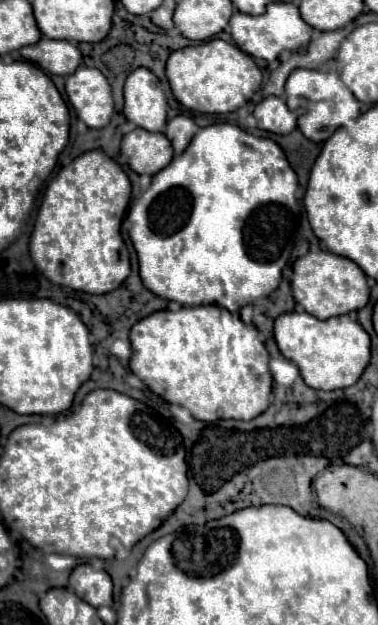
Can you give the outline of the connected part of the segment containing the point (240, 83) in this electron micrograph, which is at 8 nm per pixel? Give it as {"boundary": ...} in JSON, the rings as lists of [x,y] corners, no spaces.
{"boundary":[[[219,38],[175,50],[167,60],[165,72],[173,96],[185,108],[203,114],[225,114],[241,108],[259,90],[263,80],[261,70],[251,56]]]}

